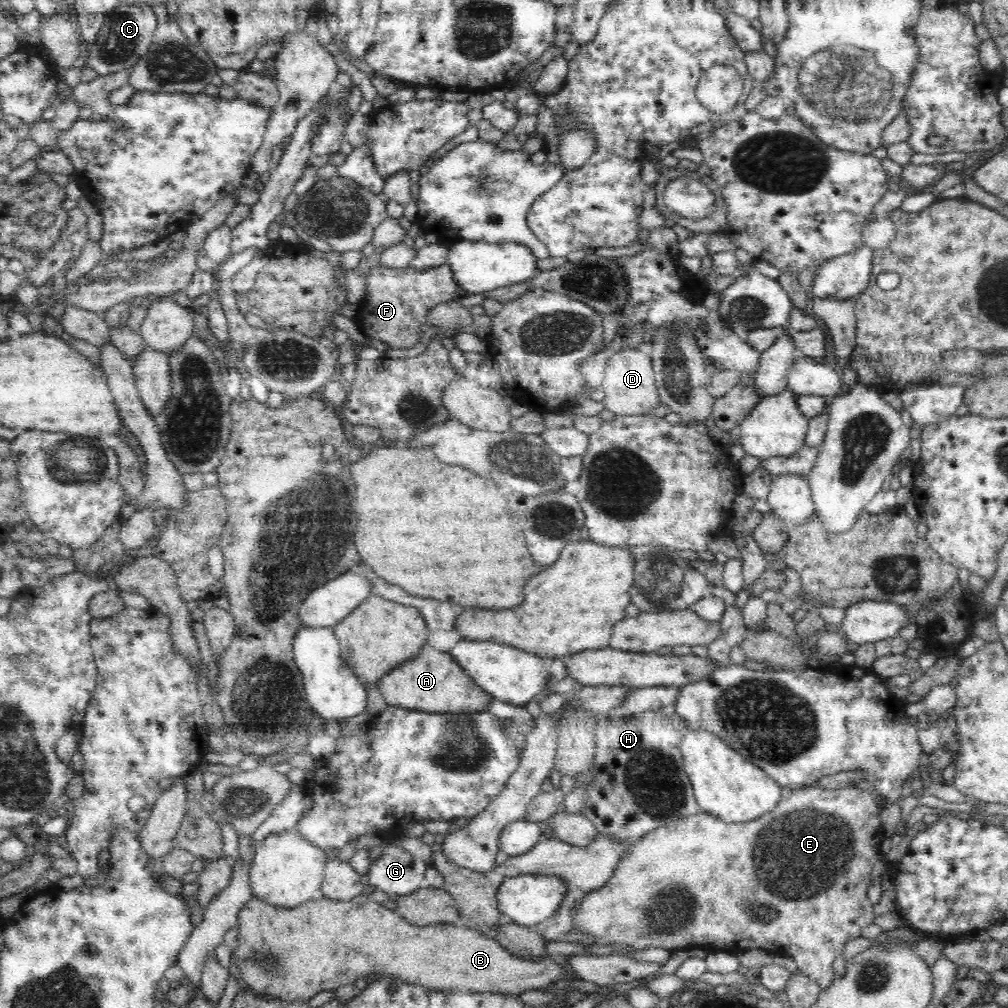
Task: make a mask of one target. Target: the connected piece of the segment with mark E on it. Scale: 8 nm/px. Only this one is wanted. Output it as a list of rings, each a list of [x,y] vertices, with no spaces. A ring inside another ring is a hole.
[[[853,784],[844,788],[824,789],[816,786],[785,787],[778,803],[771,812],[766,812],[756,820],[728,823],[712,814],[699,812],[669,826],[651,830],[639,840],[631,842],[628,852],[620,858],[614,876],[602,886],[584,896],[572,923],[576,931],[588,933],[598,944],[622,944],[631,946],[632,951],[645,948],[665,948],[671,952],[688,952],[696,945],[713,944],[715,950],[740,954],[754,949],[762,949],[774,955],[787,955],[798,965],[797,971],[815,980],[822,990],[826,990],[834,980],[834,962],[843,957],[846,942],[861,936],[862,928],[872,924],[875,916],[873,904],[868,899],[868,880],[874,864],[880,858],[879,846],[886,837],[882,830],[880,808],[876,807],[871,791],[858,789]]]

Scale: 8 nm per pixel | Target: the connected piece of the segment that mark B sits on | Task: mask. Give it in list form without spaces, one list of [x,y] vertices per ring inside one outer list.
[[[358,895],[342,902],[321,897],[292,908],[277,907],[253,896],[240,909],[236,926],[234,962],[238,965],[250,991],[258,996],[271,995],[274,999],[282,999],[289,1003],[307,1001],[322,991],[335,991],[370,972],[376,972],[380,976],[392,974],[408,983],[428,989],[492,992],[518,997],[522,992],[539,990],[560,982],[564,978],[564,972],[571,970],[568,958],[561,966],[556,964],[550,955],[539,961],[525,960],[514,956],[497,940],[468,927],[428,924],[426,928],[420,928],[416,924],[408,924],[392,910],[386,910],[382,903],[365,895]]]

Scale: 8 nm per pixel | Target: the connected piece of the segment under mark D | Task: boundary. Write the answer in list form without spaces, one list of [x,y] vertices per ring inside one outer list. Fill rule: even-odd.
[[[619,346],[618,351],[608,359],[601,389],[605,394],[603,398],[605,408],[617,416],[646,414],[662,405],[655,383],[651,357],[645,349]]]

